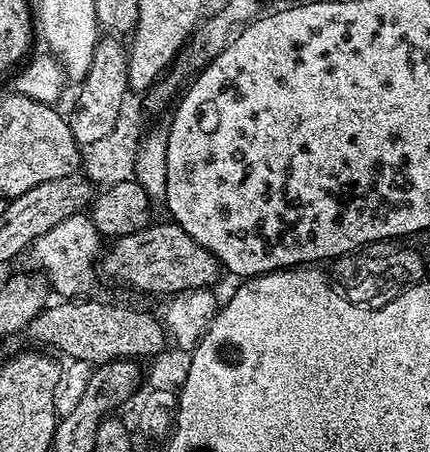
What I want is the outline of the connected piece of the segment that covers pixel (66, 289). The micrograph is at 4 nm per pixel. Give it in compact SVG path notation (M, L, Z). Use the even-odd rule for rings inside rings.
M77 213L64 219L58 226L52 227L31 244L27 250L30 264L39 269L50 287L62 299L74 299L85 295L97 278L95 263L103 250L103 237L95 227L93 219L86 213Z

